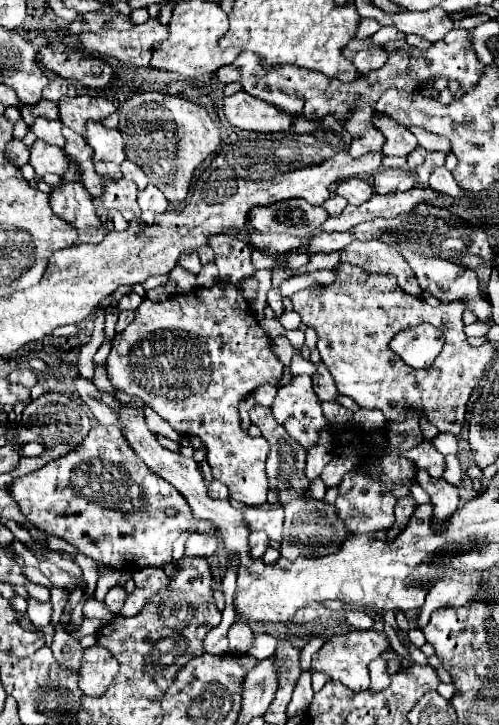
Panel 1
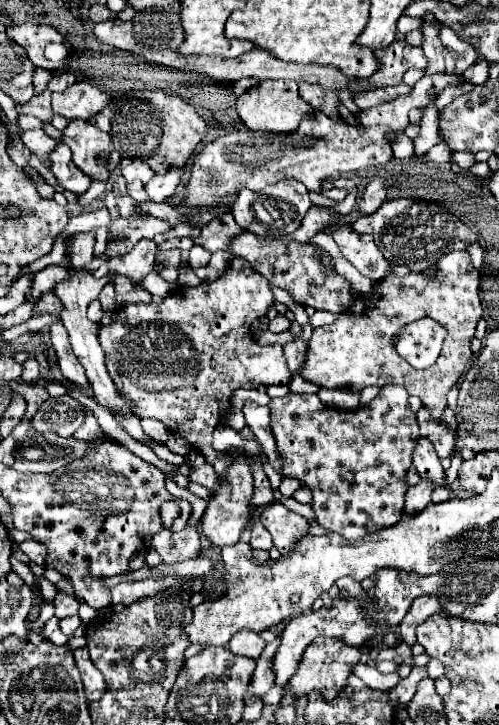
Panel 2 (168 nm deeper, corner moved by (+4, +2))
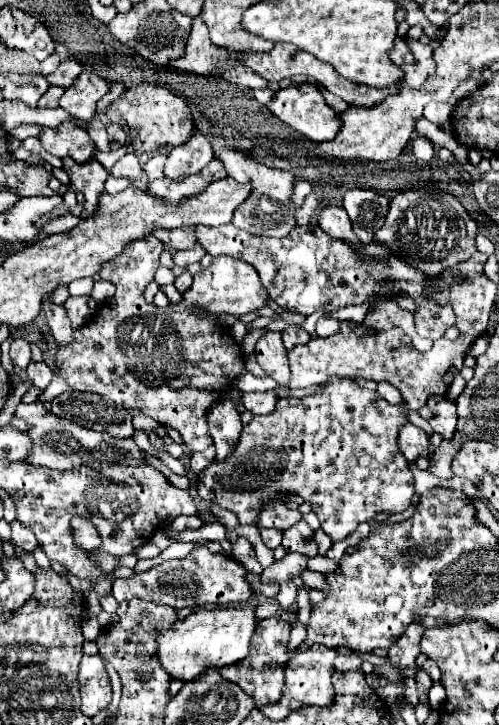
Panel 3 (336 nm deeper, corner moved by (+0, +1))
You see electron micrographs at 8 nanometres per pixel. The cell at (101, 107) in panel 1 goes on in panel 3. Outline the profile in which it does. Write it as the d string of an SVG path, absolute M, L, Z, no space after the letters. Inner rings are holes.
M81 72L71 88L59 100L59 106L65 108L69 114L89 122L95 116L97 100L109 90L105 78L95 72Z

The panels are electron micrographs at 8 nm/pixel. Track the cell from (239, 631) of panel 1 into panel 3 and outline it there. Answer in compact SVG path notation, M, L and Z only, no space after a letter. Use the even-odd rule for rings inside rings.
M255 632L253 634L253 642L249 646L249 654L241 660L241 662L235 662L227 668L221 670L221 676L237 686L241 686L243 692L247 692L257 706L265 706L265 704L271 704L271 702L277 702L279 700L279 694L283 690L283 670L285 670L285 664L289 662L291 654L285 650L281 650L279 646L271 646L271 640L261 640L261 636Z

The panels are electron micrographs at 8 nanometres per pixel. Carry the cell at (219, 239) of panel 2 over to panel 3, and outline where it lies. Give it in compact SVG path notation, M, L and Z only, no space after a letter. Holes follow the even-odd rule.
M155 228L151 234L153 234L157 240L161 240L167 248L173 248L173 250L189 250L191 246L197 244L191 228L175 228L175 230Z

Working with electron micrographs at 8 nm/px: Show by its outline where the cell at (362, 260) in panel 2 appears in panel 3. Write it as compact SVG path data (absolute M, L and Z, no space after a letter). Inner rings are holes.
M325 206L319 212L319 226L327 230L333 238L347 238L349 242L359 242L351 228L351 220L341 206Z

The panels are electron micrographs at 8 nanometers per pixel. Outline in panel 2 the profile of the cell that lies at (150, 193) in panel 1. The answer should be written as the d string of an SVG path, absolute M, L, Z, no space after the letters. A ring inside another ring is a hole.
M171 169L171 173L167 173L163 177L155 175L151 181L147 181L145 191L147 191L149 199L155 203L167 203L173 197L183 173L185 173L183 169Z

